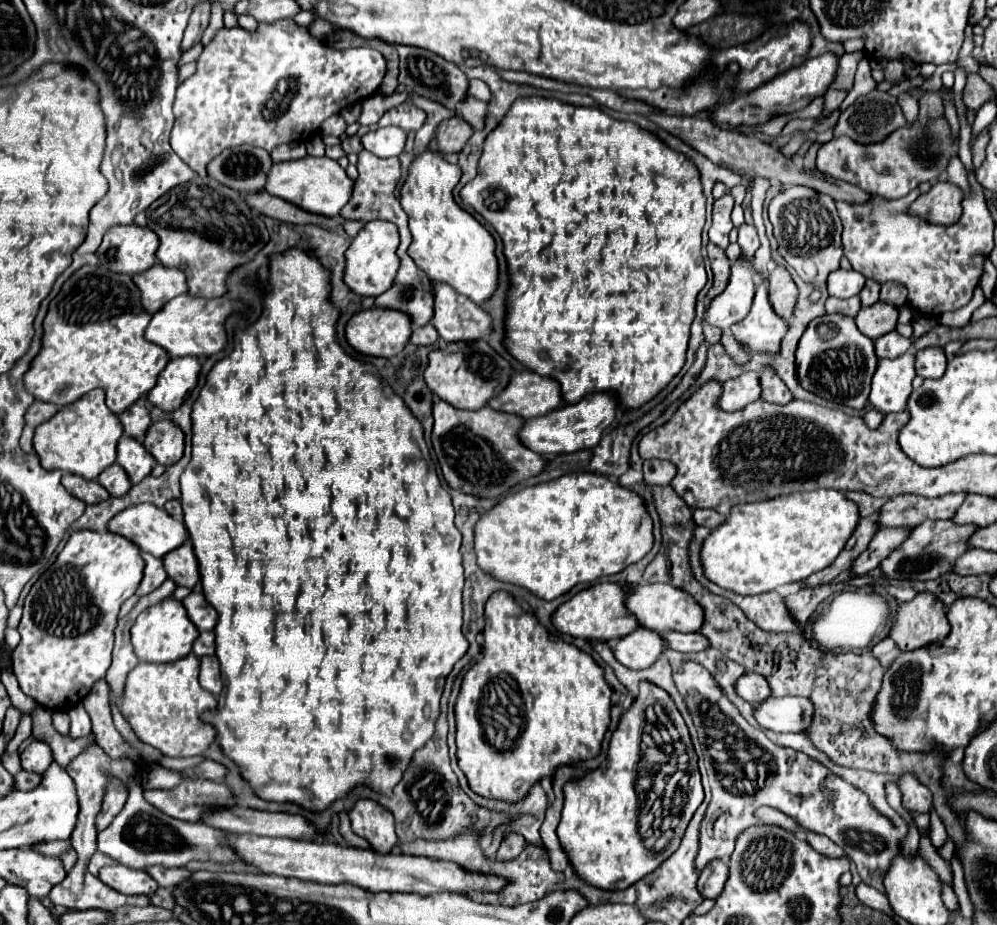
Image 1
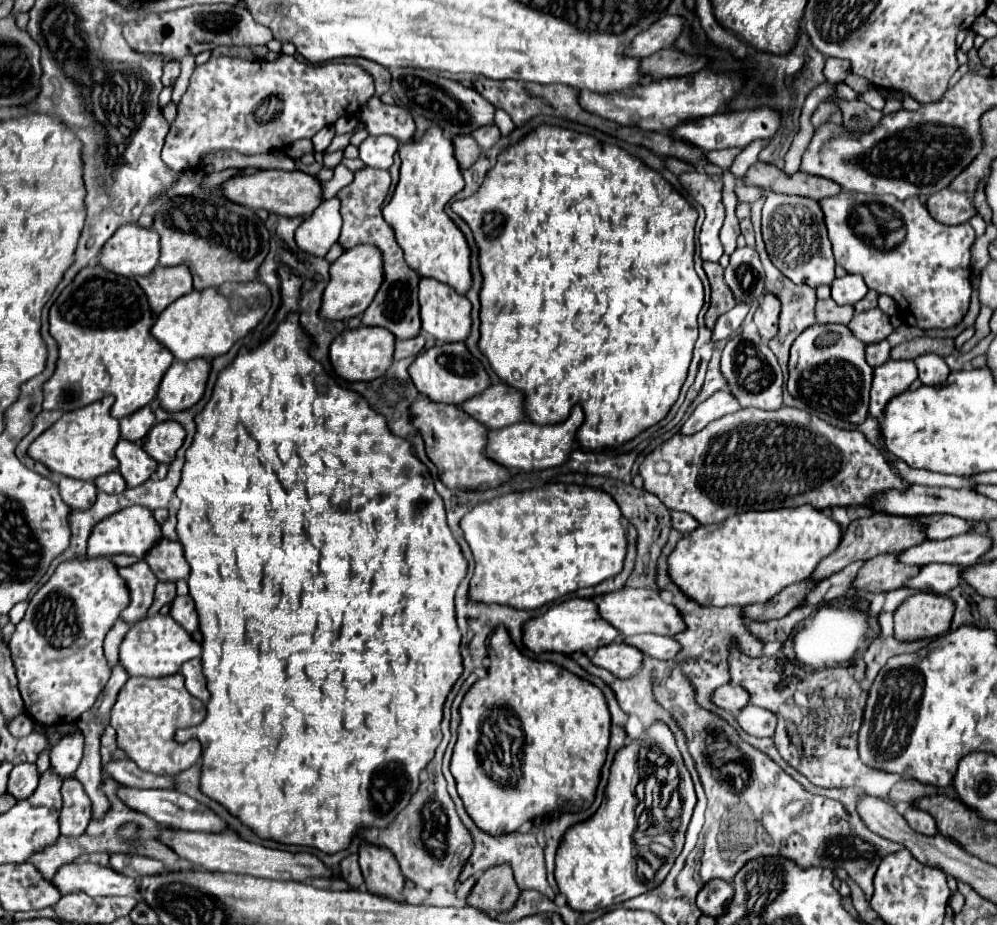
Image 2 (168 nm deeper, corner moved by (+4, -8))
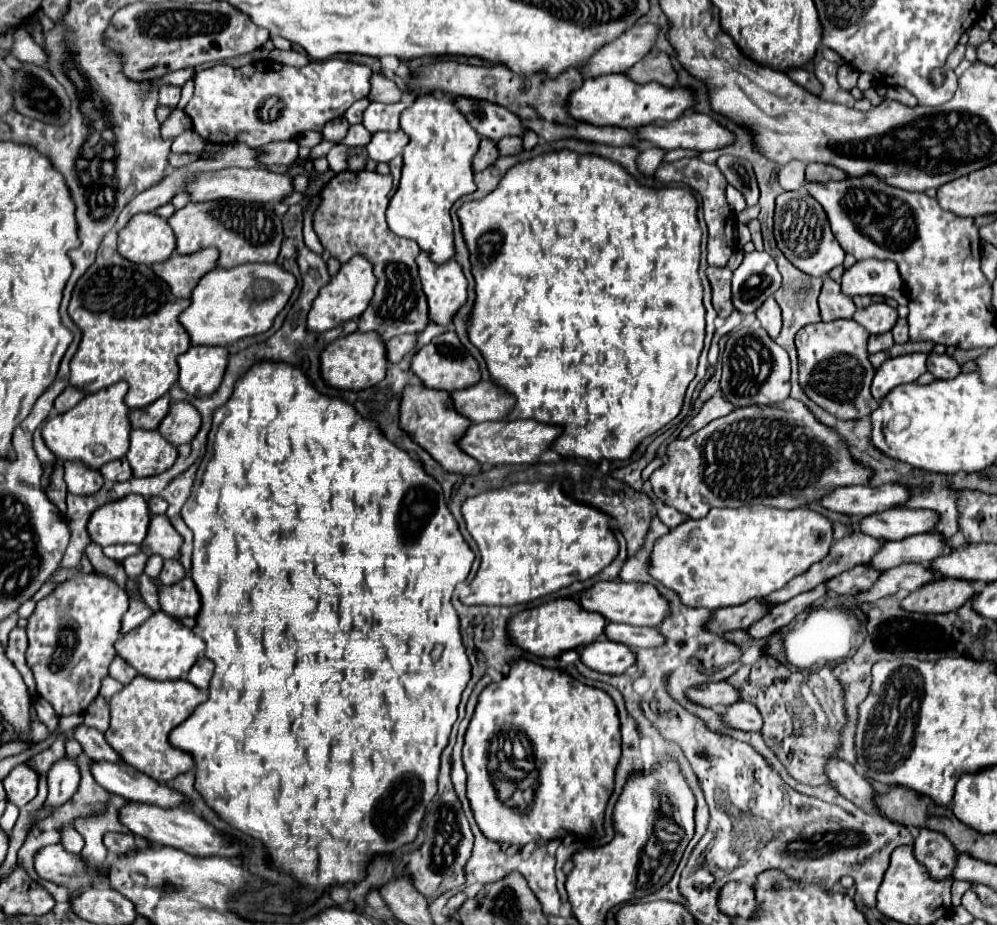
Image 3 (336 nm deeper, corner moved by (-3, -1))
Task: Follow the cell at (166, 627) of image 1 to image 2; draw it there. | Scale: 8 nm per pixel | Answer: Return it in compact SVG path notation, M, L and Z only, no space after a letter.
M154 615L136 623L120 643L120 665L130 677L168 677L180 671L182 663L202 655L202 645L196 643L188 631L182 631L170 615Z

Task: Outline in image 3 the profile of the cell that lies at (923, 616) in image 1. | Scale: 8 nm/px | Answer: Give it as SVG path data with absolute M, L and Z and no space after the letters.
M941 578L911 592L901 602L901 608L917 614L947 614L959 610L973 594L973 582Z

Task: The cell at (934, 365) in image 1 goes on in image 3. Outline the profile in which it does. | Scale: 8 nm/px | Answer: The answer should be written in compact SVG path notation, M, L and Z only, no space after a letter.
M929 354L927 356L927 370L935 376L935 378L955 378L957 374L961 374L961 366L947 354Z

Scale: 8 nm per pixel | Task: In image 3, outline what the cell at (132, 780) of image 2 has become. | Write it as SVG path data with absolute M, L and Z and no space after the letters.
M79 726L75 732L77 742L83 746L83 752L91 758L91 760L105 760L105 762L121 762L121 756L117 752L113 752L113 748L109 748L105 736L89 726Z

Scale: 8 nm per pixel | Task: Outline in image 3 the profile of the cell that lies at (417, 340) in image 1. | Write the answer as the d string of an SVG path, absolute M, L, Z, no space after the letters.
M417 334L395 336L393 340L387 342L387 358L389 358L389 362L397 364L405 354L415 350L415 346L417 346Z

